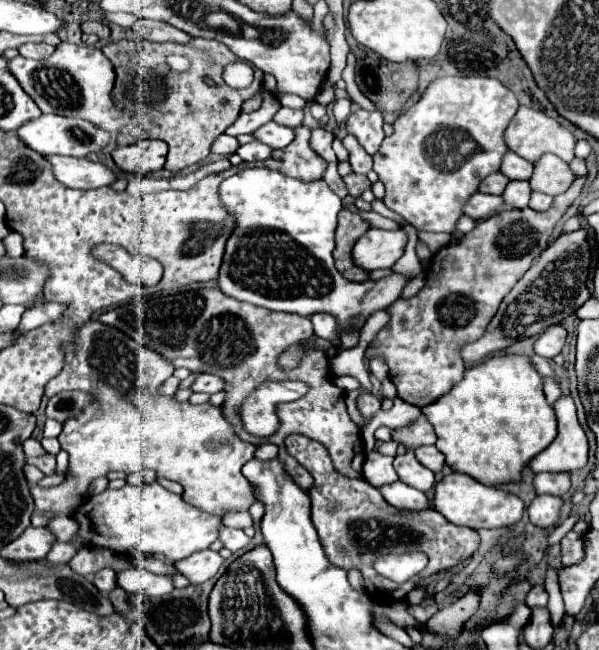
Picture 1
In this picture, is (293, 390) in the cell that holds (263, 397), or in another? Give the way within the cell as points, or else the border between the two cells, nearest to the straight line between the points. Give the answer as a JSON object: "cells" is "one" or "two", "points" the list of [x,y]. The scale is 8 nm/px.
{"cells":"one","points":[[280,394]]}

